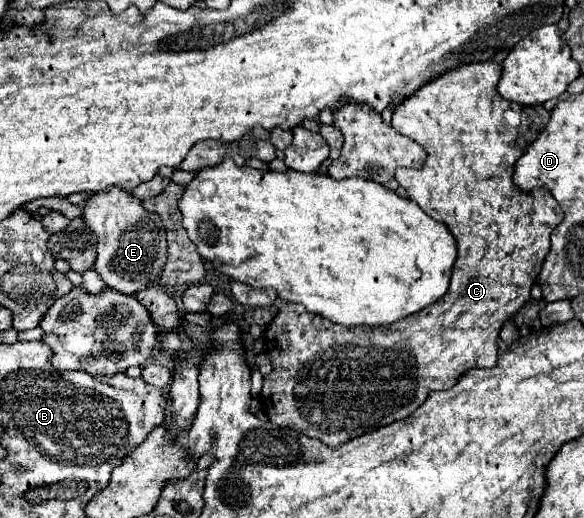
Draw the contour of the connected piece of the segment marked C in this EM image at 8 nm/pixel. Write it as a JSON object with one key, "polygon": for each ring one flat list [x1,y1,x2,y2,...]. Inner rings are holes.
{"polygon":[[488,61,448,71,436,81,424,85,402,105,398,105,392,117,392,127,400,135,408,135,410,139,418,141,428,153,422,169,396,169,396,181,408,191,408,197,416,201,424,213,448,225,450,233,456,239,458,257,446,295,394,325,368,329,344,327,320,315,302,311,302,305,298,303,284,303,272,319,272,325,268,325,264,331,264,343,272,361,272,373,264,377,264,387,260,393,262,409,278,427,290,427,336,449,348,439,406,419,424,403,432,391,450,389,464,371,472,367,496,365,498,333,504,321,514,317,518,309,530,299,530,287,534,285,542,261,550,251,550,233,562,221,562,209,546,189,534,189,530,195,526,195,512,183,516,159,524,153,526,145,530,145,544,129,550,113,542,105,524,107,502,99,496,91,500,69,500,65],[508,109,520,115,518,127,508,125,504,119,504,113],[334,345,366,347,350,347,356,361,354,373,348,373,344,369,344,361,336,361,336,357,344,353,344,347],[390,349,404,349,408,357,394,361,396,353]]}

